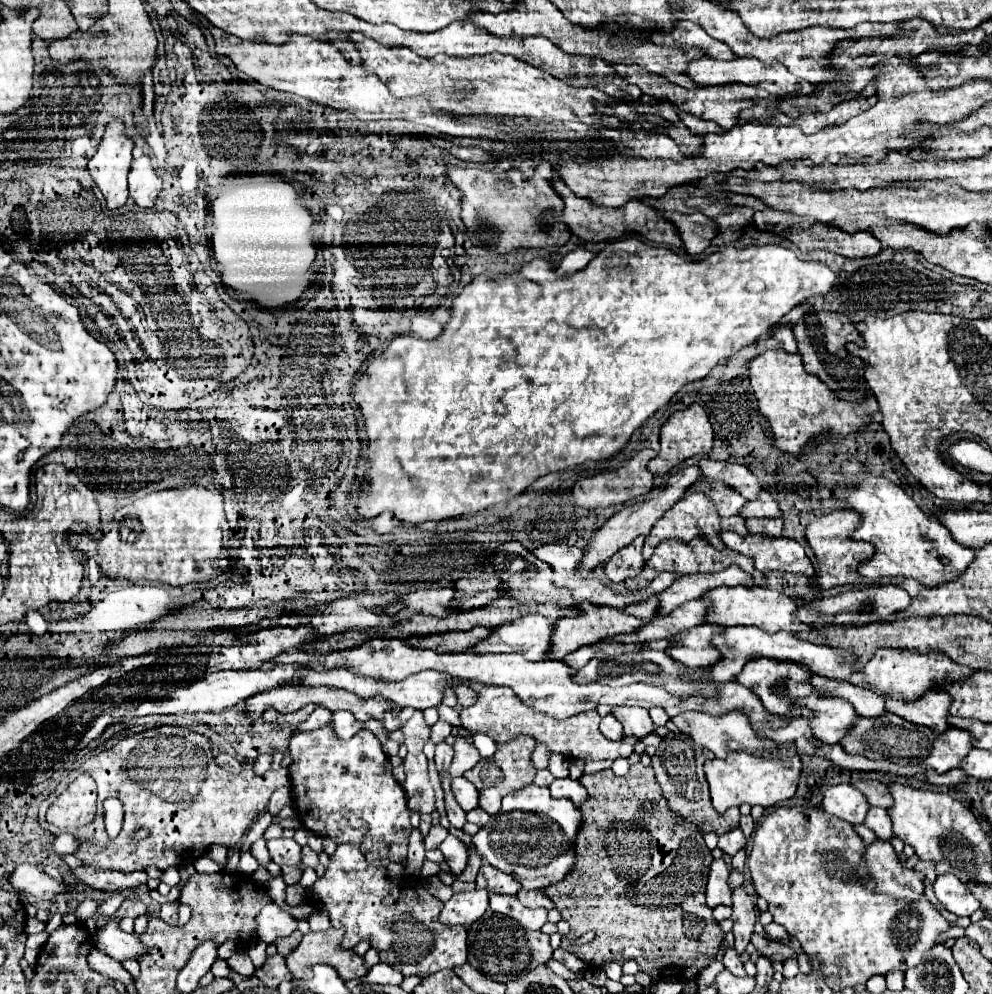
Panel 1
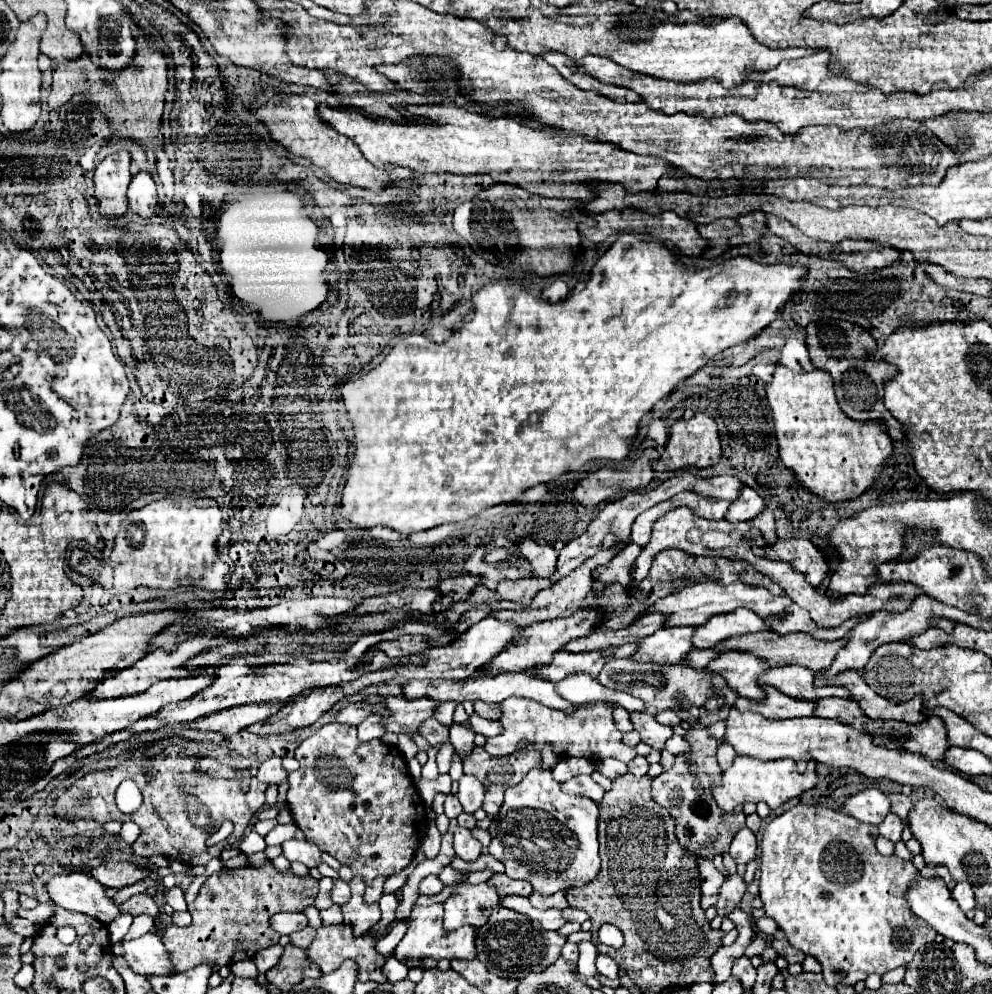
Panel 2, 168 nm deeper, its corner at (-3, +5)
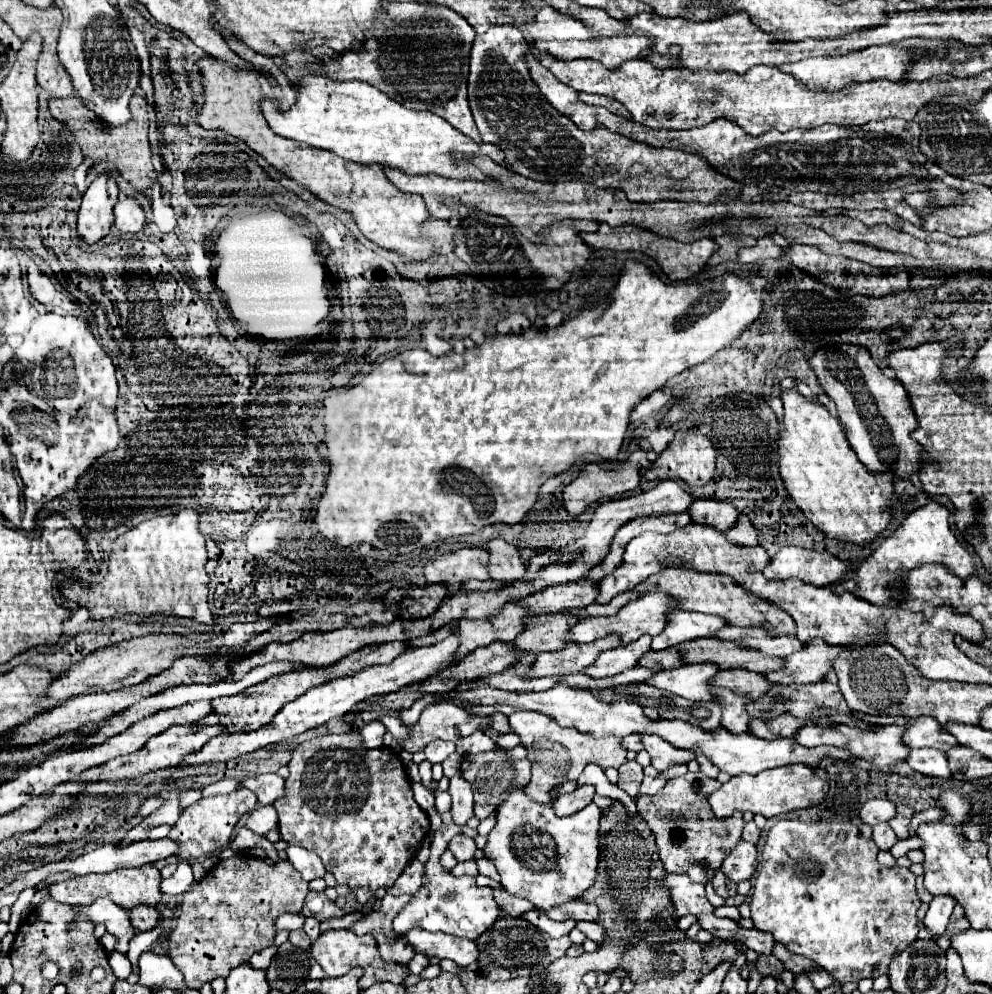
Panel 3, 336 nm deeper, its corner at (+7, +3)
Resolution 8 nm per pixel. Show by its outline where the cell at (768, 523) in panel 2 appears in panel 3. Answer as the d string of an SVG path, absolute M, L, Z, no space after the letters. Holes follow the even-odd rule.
M740 515L738 521L734 523L734 527L726 531L726 539L730 539L730 543L734 543L734 545L752 547L752 545L758 545L758 531L750 525L748 517Z

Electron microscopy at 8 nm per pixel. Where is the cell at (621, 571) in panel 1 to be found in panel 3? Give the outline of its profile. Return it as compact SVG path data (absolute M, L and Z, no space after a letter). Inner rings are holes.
M578 579L570 581L558 587L548 587L542 593L530 595L522 599L522 605L534 613L558 613L558 611L568 611L574 607L588 607L590 603L596 601L598 595L598 585L590 583L588 579Z

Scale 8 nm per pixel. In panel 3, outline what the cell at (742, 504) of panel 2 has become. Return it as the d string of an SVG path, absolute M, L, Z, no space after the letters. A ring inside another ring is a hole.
M714 499L694 501L694 503L690 503L686 513L690 515L692 523L704 523L704 525L710 525L720 531L728 531L740 515L738 511L734 511L734 507L730 503L714 501Z

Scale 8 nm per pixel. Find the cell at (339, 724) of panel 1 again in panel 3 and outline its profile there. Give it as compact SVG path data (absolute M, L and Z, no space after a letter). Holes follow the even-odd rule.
M372 721L364 729L360 729L360 735L364 737L364 745L368 749L384 747L384 733L386 733L386 727L380 721Z

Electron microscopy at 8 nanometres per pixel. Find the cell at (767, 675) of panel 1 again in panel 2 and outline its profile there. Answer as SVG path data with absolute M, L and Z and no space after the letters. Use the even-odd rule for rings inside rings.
M728 651L716 657L714 661L708 663L710 671L720 671L728 685L742 697L754 699L754 701L764 701L766 693L762 685L758 683L760 673L768 671L768 661L754 657L750 653L736 653Z

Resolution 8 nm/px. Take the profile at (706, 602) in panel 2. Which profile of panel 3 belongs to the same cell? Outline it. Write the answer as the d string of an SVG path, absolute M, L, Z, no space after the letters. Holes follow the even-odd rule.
M646 593L638 601L630 601L624 605L614 617L592 617L592 619L582 619L574 627L570 627L566 641L568 643L590 643L594 639L606 637L606 635L618 635L622 639L622 645L638 641L642 635L658 635L666 627L666 615L670 609L674 609L674 601L664 595L664 593Z

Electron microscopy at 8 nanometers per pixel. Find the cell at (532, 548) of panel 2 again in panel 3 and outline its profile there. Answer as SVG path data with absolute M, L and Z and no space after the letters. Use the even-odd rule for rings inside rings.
M490 539L486 543L486 551L490 553L488 565L492 581L514 581L526 573L526 565L520 557L520 551L504 539Z

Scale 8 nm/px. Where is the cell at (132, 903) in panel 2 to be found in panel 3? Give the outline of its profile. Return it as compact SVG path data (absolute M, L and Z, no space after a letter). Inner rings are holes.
M140 905L140 907L130 909L128 913L130 913L132 925L138 931L152 931L158 925L158 921L160 921L160 913L158 913L156 907L144 907L144 905Z

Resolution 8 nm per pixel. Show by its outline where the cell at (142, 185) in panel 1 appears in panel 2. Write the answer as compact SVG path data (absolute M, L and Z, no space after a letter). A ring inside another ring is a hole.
M140 171L132 177L130 187L128 187L128 203L130 203L130 209L142 217L154 215L158 193L156 193L156 183L150 173Z

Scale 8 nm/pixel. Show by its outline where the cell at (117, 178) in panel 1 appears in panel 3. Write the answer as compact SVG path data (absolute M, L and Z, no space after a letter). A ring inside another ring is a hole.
M110 173L98 175L98 179L94 179L84 193L78 211L78 235L84 239L84 243L98 243L110 233L110 227L114 223L112 209L116 205L116 199L118 187Z

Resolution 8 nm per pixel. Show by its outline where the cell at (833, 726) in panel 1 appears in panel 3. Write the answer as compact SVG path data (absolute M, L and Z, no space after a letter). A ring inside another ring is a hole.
M712 687L712 691L714 691L714 701L722 705L720 725L730 733L748 731L748 721L750 721L750 715L746 713L748 699L722 687Z

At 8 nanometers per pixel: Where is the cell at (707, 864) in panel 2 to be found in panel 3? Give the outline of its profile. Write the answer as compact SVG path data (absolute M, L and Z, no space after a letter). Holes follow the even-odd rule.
M670 873L662 881L662 887L670 889L670 901L674 903L674 913L678 917L698 915L698 913L714 913L714 907L706 899L704 887L698 883L692 883L686 875Z

